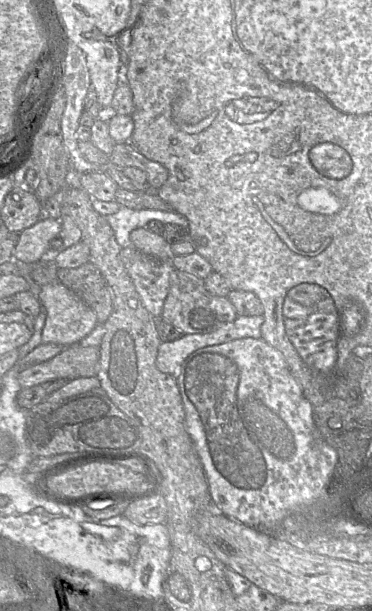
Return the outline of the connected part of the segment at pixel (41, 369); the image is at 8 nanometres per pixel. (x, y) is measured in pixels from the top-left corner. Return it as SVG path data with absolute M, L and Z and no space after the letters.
M73 344L64 347L48 361L23 367L18 381L22 388L29 388L54 379L71 381L81 377L97 377L99 359L100 347Z

